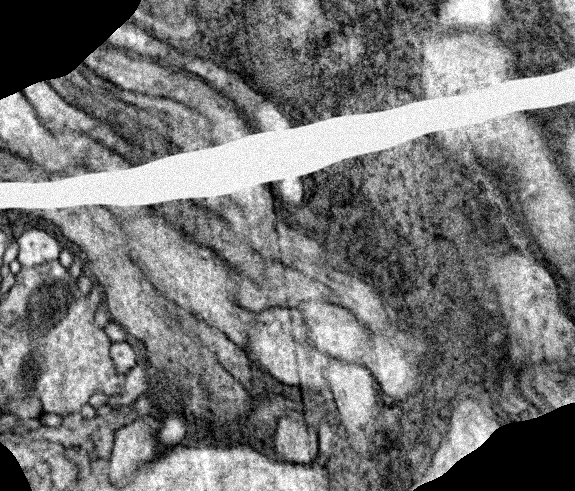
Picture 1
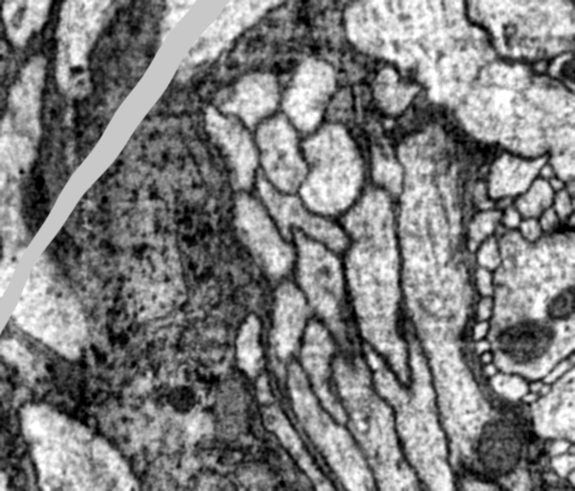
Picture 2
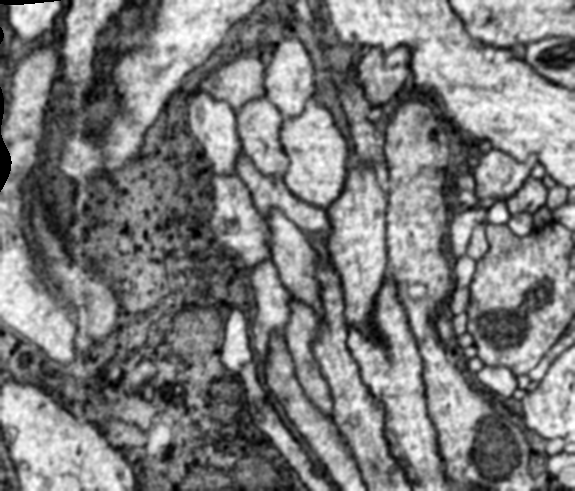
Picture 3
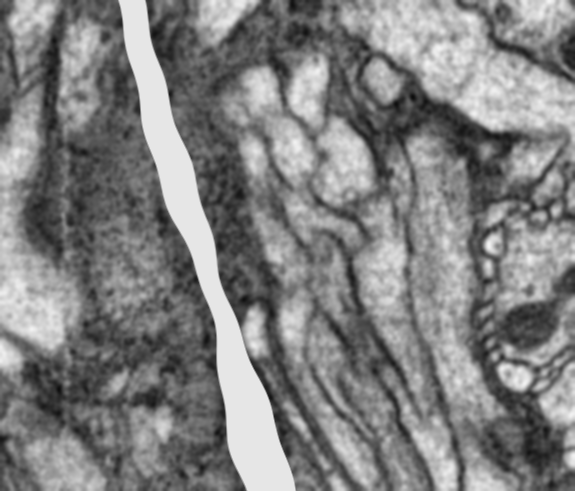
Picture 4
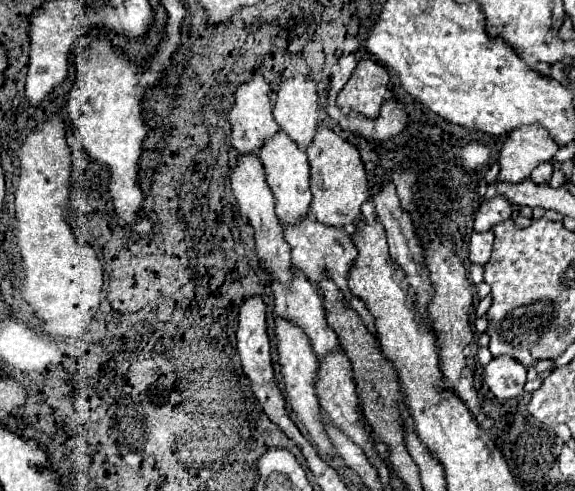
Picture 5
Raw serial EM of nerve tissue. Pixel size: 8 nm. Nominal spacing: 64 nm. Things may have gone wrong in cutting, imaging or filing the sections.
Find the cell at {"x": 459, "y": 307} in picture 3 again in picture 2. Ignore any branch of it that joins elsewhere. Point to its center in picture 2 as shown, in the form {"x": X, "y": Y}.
{"x": 484, "y": 308}

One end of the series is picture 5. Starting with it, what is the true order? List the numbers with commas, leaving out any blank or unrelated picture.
5, 1, 4, 2, 3

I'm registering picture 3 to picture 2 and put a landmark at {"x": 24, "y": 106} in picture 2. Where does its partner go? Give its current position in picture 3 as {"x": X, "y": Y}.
{"x": 34, "y": 113}

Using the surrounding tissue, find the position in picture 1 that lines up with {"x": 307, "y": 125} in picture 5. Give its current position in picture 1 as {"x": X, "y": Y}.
{"x": 332, "y": 376}

